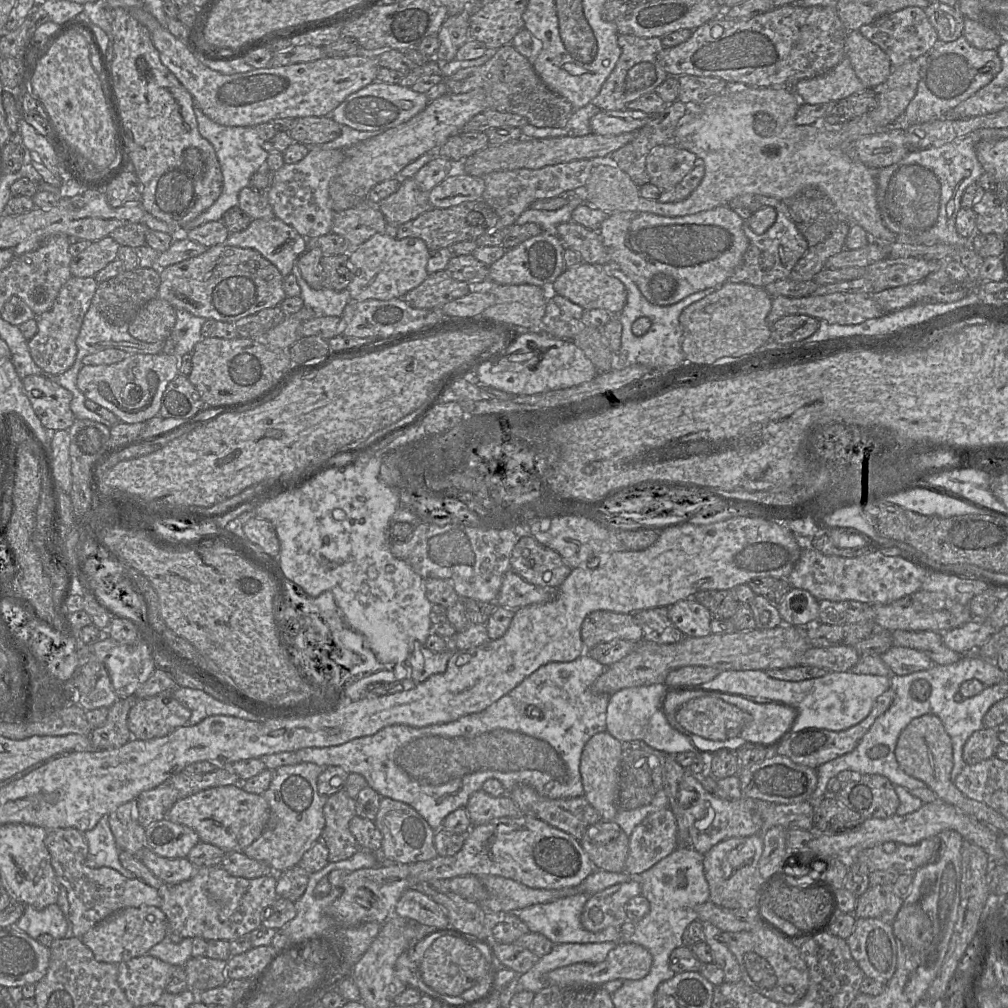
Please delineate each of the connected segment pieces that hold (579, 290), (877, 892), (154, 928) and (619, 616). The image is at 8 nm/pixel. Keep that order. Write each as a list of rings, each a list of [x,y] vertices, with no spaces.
[[[581,262],[564,271],[552,283],[555,293],[567,298],[584,310],[604,309],[611,314],[619,314],[626,304],[627,291],[617,278],[605,271],[605,266]]]
[[[877,885],[869,887],[857,897],[855,917],[875,918],[892,924],[903,905],[903,899],[897,896],[893,885]]]
[[[141,906],[117,911],[86,932],[81,940],[91,949],[98,962],[119,964],[147,954],[166,935],[167,918],[164,912],[159,907]]]
[[[598,610],[583,620],[581,638],[588,651],[600,643],[614,639],[639,643],[643,640],[643,630],[634,614]]]

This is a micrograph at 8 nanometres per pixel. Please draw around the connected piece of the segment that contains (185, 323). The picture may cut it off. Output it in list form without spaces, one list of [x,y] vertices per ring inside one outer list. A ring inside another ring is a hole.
[[[175,309],[176,321],[168,339],[173,342],[173,354],[182,357],[191,353],[194,345],[202,339],[200,330],[205,318],[196,317],[183,309]]]

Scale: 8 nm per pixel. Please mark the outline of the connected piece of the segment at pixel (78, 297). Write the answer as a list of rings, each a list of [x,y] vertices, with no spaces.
[[[72,276],[60,289],[52,306],[37,314],[37,332],[28,341],[28,348],[34,363],[46,376],[56,376],[70,369],[76,359],[76,339],[79,335],[84,316],[92,304],[98,282],[93,277]]]

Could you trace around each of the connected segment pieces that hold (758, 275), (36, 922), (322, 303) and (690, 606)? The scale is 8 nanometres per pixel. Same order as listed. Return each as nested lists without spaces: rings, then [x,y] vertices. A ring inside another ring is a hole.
[[[744,194],[731,199],[726,206],[732,209],[742,218],[743,231],[749,241],[748,248],[743,256],[741,263],[736,267],[728,281],[732,283],[744,283],[764,288],[765,286],[774,281],[788,278],[793,267],[796,265],[798,260],[807,252],[807,249],[809,248],[807,240],[801,234],[801,232],[796,227],[794,221],[792,220],[788,203],[786,201],[782,201],[764,195]],[[763,207],[774,208],[776,211],[776,220],[764,233],[757,234],[750,228],[749,220],[755,212],[757,212]]]
[[[57,903],[43,909],[26,906],[22,917],[13,928],[25,932],[34,939],[42,934],[49,934],[54,939],[63,939],[68,921]]]
[[[295,264],[291,270],[300,287],[299,297],[303,306],[311,308],[316,316],[337,316],[340,317],[346,305],[350,302],[351,296],[348,289],[334,291],[331,289],[313,289],[302,278],[298,266]]]
[[[693,597],[668,607],[668,617],[687,637],[705,637],[711,633],[712,615]]]

